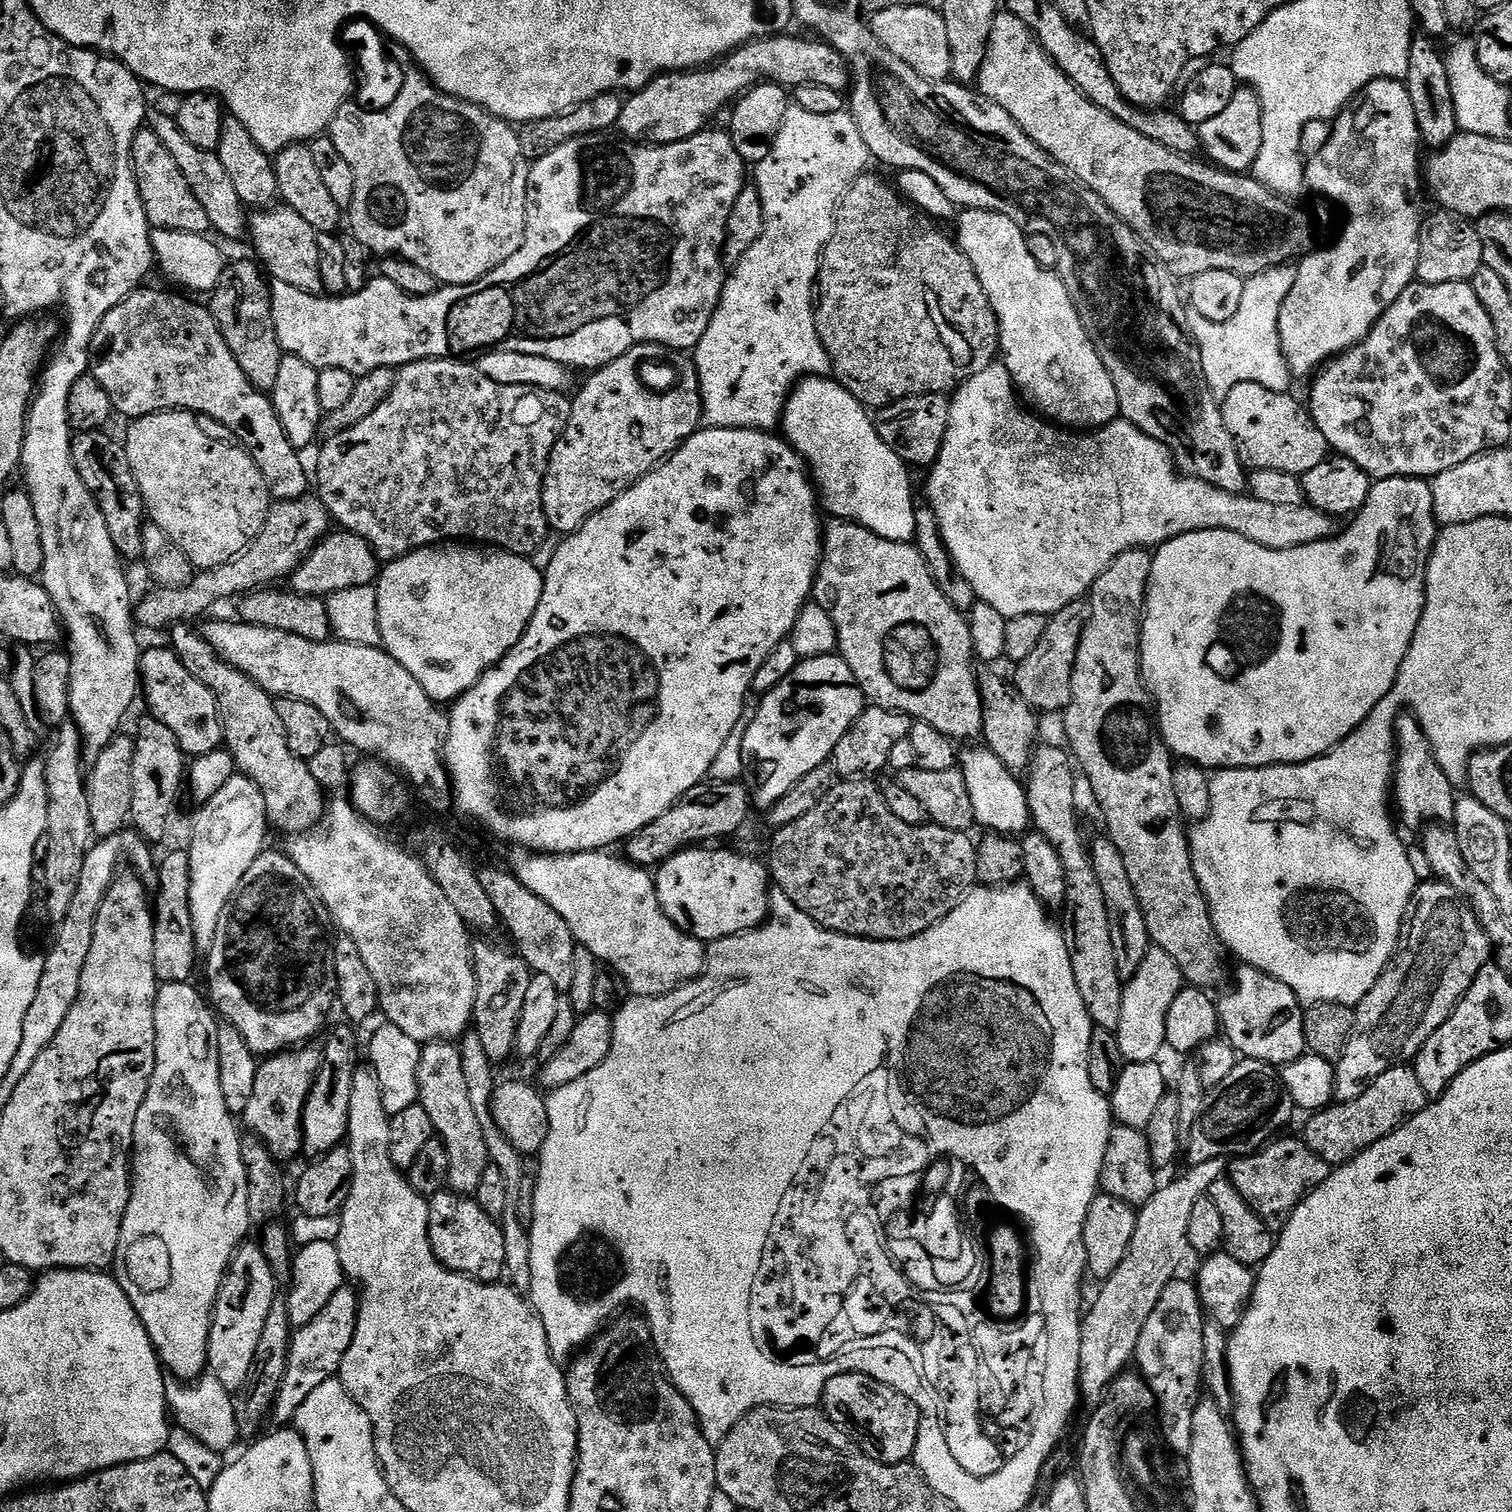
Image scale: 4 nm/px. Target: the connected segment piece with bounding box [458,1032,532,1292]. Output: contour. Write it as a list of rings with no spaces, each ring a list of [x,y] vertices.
[[[468,1032],[464,1034],[458,1047],[462,1054],[462,1070],[466,1079],[467,1093],[470,1094],[470,1104],[474,1109],[474,1116],[478,1119],[480,1127],[482,1127],[489,1161],[498,1166],[505,1179],[507,1205],[504,1207],[504,1212],[500,1217],[506,1247],[505,1275],[511,1287],[517,1291],[526,1292],[531,1289],[532,1275],[530,1274],[530,1234],[525,1223],[524,1226],[522,1224],[519,1208],[519,1199],[524,1195],[525,1191],[522,1186],[523,1157],[516,1147],[510,1143],[509,1139],[502,1134],[502,1130],[497,1126],[496,1119],[493,1116],[492,1096],[497,1086],[493,1070],[495,1067],[489,1055],[486,1054],[486,1050],[483,1049],[482,1040],[478,1038],[476,1033]]]

